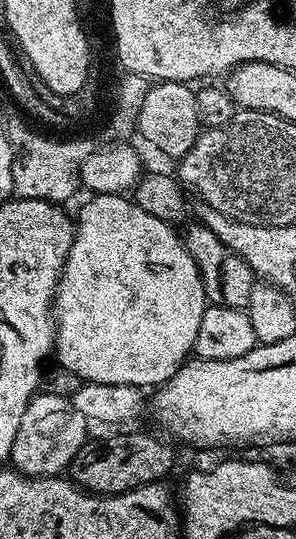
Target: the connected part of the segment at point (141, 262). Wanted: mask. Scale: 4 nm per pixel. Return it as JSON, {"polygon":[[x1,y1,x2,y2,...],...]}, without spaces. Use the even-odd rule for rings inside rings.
{"polygon":[[93,194,90,199,90,202,78,214,75,214,71,252,65,257,65,267,61,270,61,282,57,285,55,299,56,365,75,372,84,383,127,384,142,388,162,386,167,380,171,380,171,376,175,376,175,372,179,372,179,368,184,366,190,355,194,353,195,336,199,336,199,324,203,320,203,312,207,305,199,268,195,260,191,260,187,248,181,243,180,233,170,223,159,220,159,216,151,216,151,212,143,212,143,208,137,205,132,197,125,194]]}

